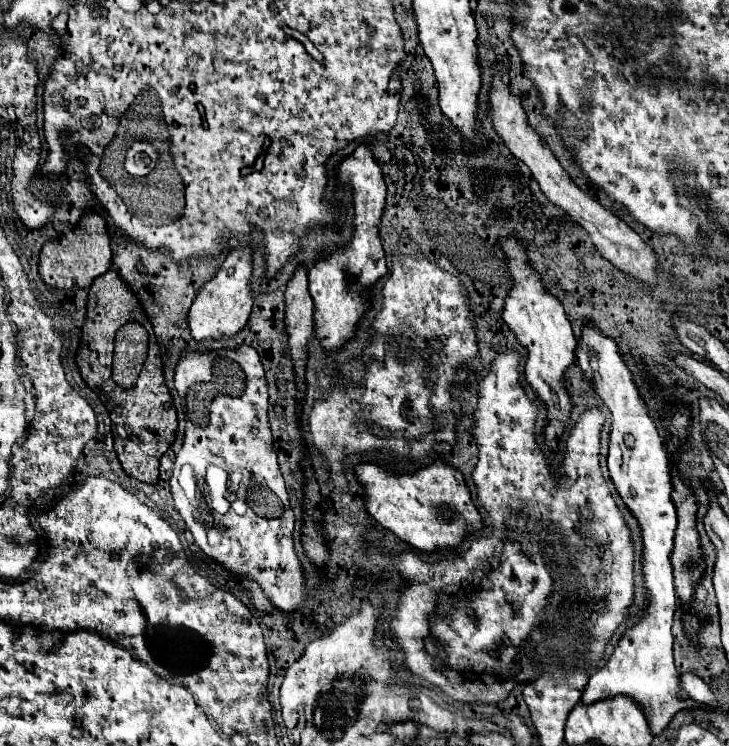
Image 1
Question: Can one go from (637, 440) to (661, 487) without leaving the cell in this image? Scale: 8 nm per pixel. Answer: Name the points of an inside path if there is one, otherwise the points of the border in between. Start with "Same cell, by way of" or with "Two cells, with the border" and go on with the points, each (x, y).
Same cell, by way of (652, 461)

